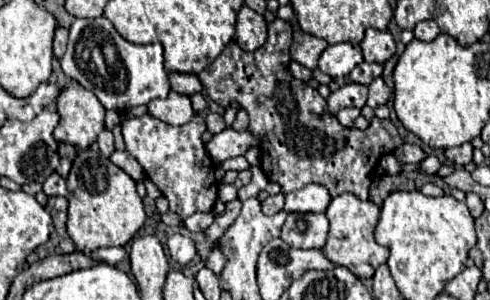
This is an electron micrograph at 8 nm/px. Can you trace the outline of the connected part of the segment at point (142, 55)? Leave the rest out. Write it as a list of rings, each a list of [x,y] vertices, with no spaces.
[[[106,17],[76,19],[72,23],[68,49],[60,59],[60,65],[70,79],[92,91],[106,109],[126,111],[136,105],[146,105],[152,99],[164,99],[170,93],[162,45],[134,45],[126,41]]]

